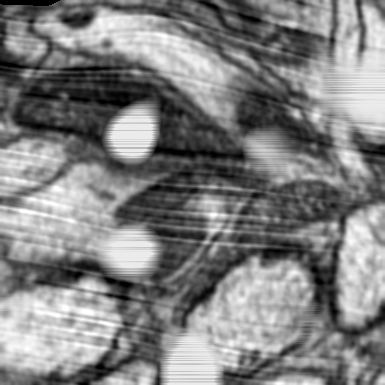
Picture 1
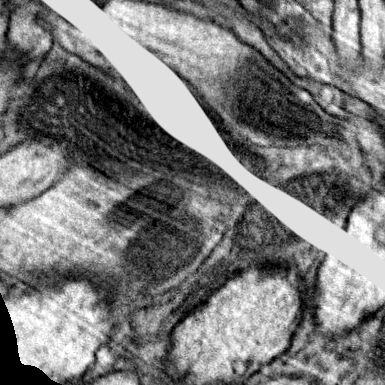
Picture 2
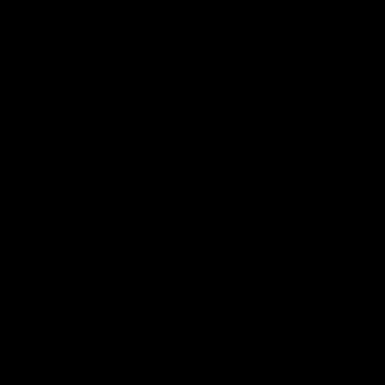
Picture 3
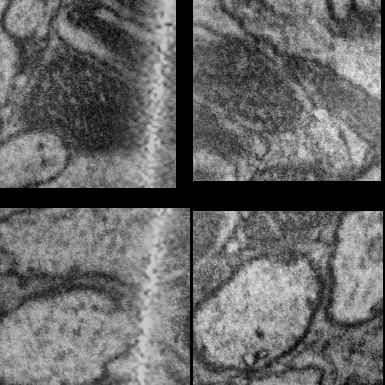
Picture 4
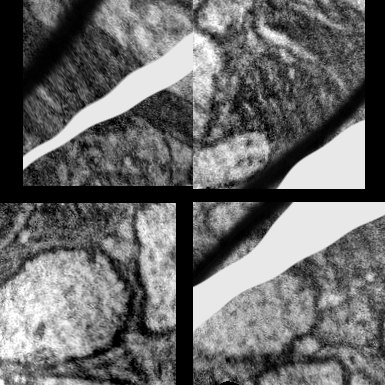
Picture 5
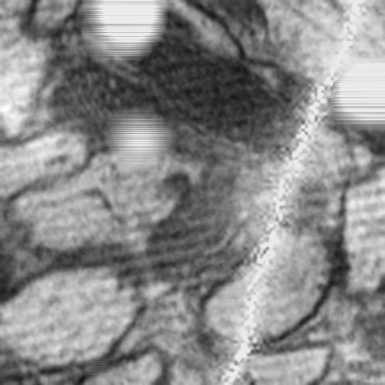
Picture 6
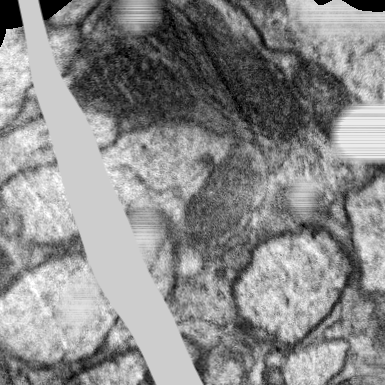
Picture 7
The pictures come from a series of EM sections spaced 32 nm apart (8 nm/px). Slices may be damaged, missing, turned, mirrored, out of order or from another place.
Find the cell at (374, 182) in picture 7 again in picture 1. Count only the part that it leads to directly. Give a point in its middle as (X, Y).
(384, 243)

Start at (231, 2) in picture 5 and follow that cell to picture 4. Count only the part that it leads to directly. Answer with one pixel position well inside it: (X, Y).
(28, 19)

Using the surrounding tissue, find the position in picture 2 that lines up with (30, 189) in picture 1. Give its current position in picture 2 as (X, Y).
(21, 202)

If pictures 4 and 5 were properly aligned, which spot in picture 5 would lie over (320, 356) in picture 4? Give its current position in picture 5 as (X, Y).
(128, 374)

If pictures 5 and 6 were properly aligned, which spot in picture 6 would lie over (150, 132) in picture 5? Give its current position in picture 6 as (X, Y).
(331, 135)

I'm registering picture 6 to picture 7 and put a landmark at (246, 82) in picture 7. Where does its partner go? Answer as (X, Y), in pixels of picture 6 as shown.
(225, 94)

